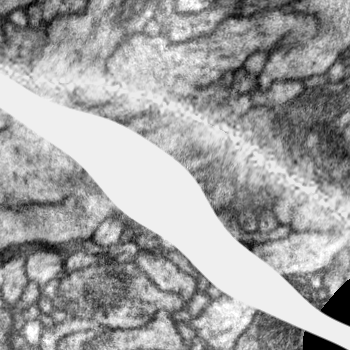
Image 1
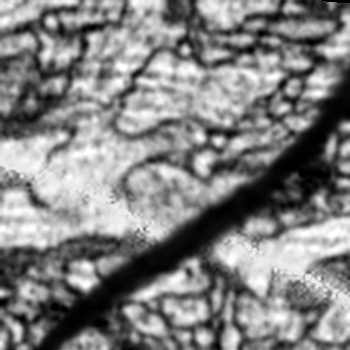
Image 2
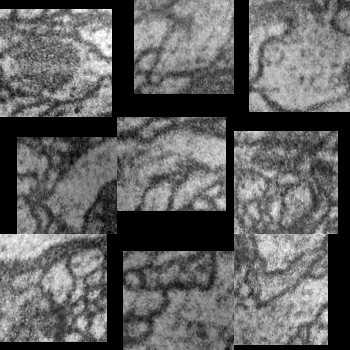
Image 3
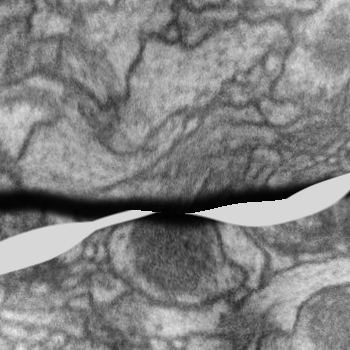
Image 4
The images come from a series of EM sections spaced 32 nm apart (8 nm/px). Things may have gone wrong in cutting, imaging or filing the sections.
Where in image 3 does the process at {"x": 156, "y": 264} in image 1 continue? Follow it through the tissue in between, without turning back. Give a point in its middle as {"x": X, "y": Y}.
{"x": 23, "y": 160}

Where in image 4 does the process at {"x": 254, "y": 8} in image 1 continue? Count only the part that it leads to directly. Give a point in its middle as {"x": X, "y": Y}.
{"x": 267, "y": 2}

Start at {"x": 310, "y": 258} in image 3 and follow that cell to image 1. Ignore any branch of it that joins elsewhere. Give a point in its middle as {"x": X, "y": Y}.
{"x": 181, "y": 27}

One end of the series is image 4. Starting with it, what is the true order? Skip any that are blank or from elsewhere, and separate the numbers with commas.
4, 2, 3, 1

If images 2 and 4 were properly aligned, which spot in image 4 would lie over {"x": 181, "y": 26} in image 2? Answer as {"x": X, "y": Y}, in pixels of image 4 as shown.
{"x": 172, "y": 9}

